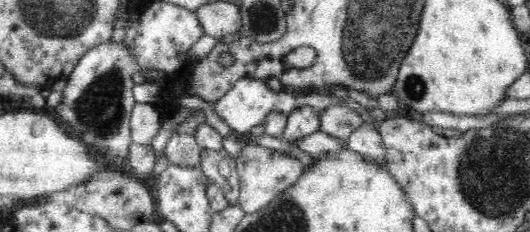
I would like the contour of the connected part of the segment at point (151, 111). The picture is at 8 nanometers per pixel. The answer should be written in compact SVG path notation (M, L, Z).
M135 103L130 119L131 142L142 146L152 143L158 134L159 121L158 109L152 103Z

